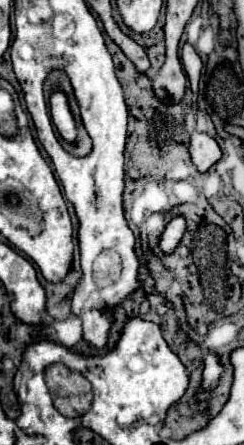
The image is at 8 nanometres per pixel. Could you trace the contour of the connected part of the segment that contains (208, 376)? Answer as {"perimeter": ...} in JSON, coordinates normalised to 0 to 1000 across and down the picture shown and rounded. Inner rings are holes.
{"perimeter":[[[857,796],[848,809],[840,809],[840,831],[832,831],[832,858],[824,858],[824,867],[832,872],[865,872],[898,854],[906,836],[914,836],[914,827],[898,818],[889,796]]]}

